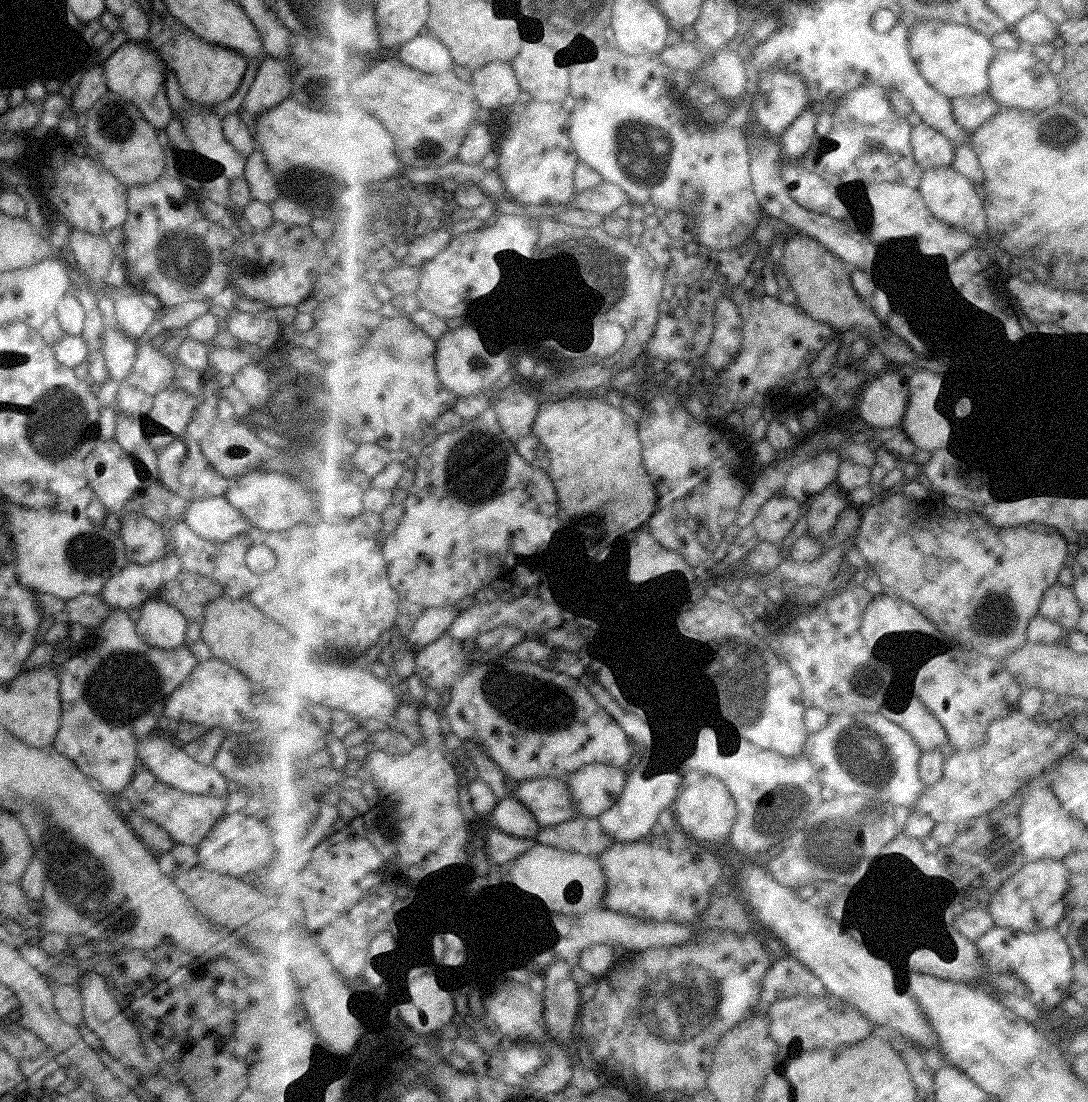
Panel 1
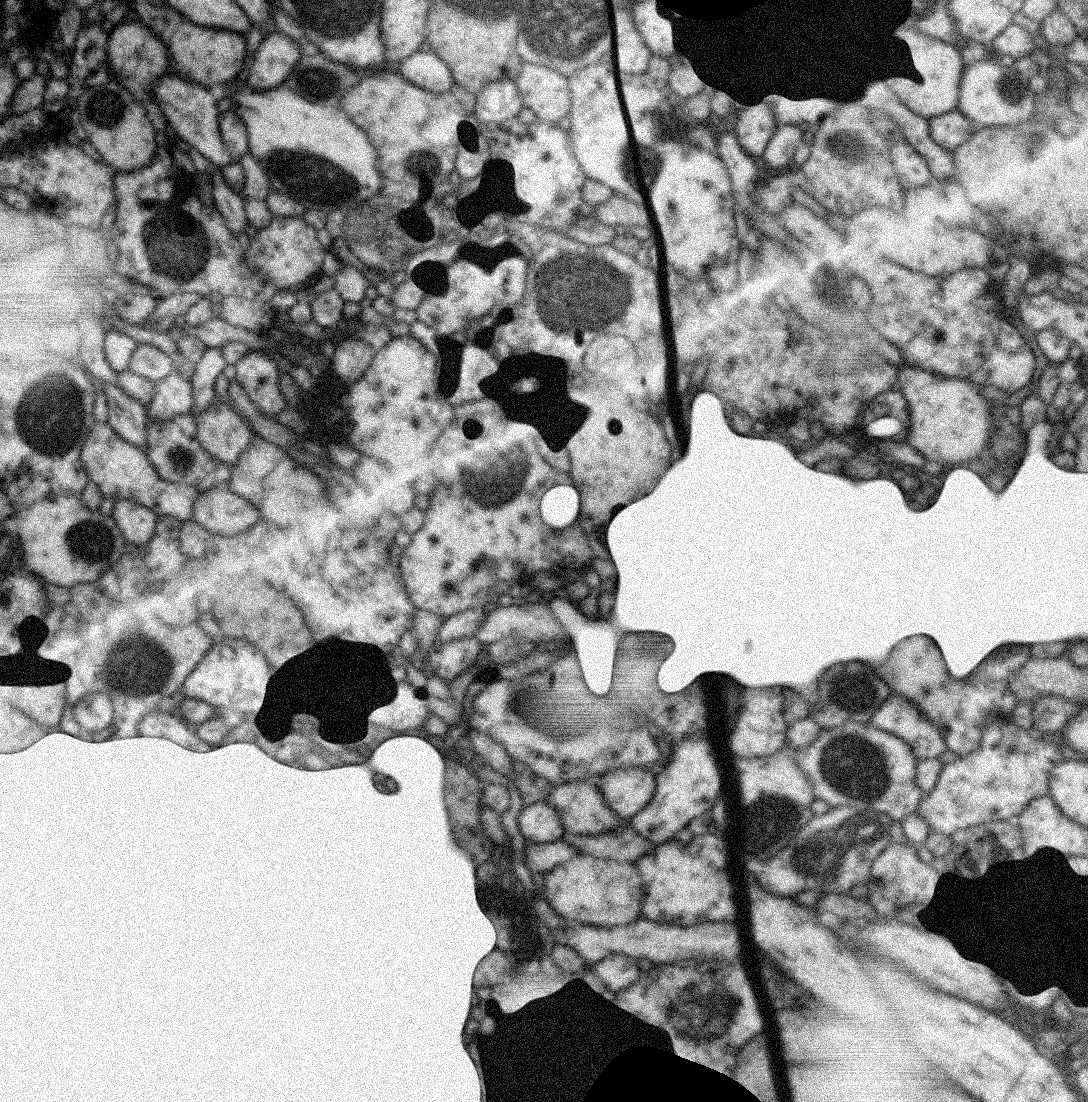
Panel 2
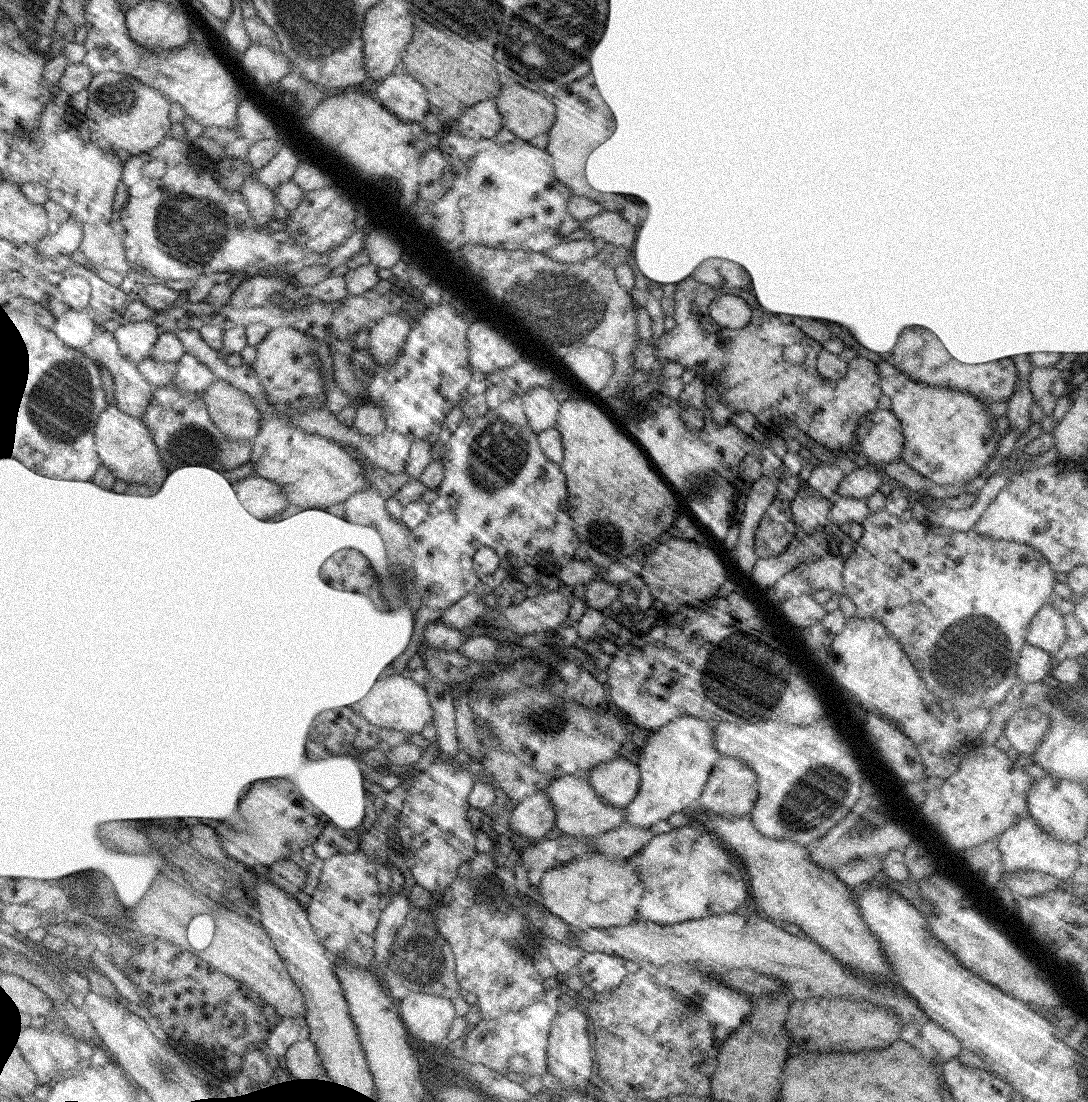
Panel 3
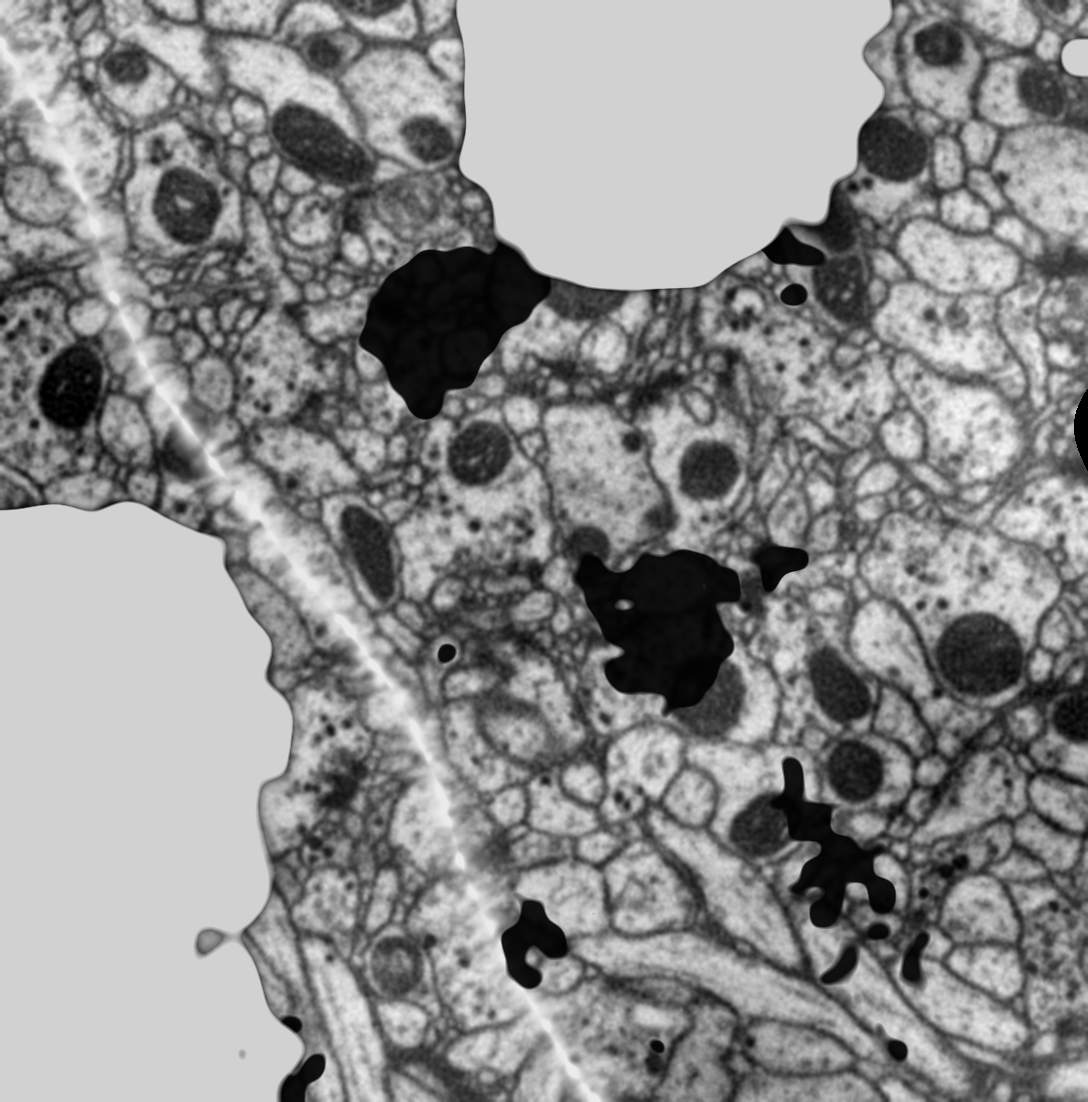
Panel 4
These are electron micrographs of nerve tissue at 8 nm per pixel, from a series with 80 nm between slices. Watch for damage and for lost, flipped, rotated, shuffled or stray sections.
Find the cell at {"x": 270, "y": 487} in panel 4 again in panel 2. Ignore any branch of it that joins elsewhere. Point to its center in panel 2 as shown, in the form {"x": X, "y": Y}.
{"x": 222, "y": 511}

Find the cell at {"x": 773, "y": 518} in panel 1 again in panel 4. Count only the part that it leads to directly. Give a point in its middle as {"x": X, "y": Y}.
{"x": 788, "y": 520}

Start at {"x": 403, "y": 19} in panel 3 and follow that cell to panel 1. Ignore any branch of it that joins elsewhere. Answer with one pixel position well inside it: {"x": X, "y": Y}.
{"x": 402, "y": 8}

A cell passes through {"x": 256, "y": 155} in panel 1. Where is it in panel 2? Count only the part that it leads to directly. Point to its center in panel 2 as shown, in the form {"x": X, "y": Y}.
{"x": 257, "y": 187}

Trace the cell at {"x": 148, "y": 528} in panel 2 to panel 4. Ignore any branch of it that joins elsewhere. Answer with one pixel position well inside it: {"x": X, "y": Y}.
{"x": 144, "y": 484}

